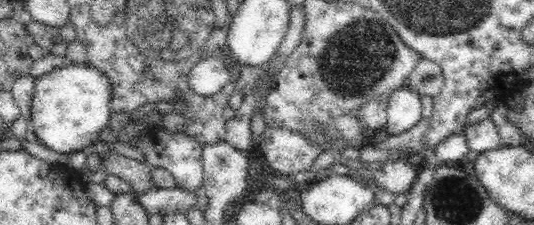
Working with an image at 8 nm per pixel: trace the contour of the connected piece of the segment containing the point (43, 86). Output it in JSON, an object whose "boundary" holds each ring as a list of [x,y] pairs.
{"boundary":[[[67,59],[61,67],[36,78],[29,127],[37,135],[38,143],[67,155],[95,145],[100,140],[101,132],[110,125],[111,91],[111,80],[101,70]]]}

